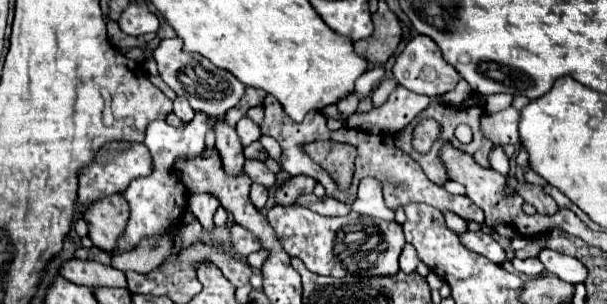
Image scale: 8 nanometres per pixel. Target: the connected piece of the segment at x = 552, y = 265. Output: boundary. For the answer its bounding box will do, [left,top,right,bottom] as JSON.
[538,249,588,283]

